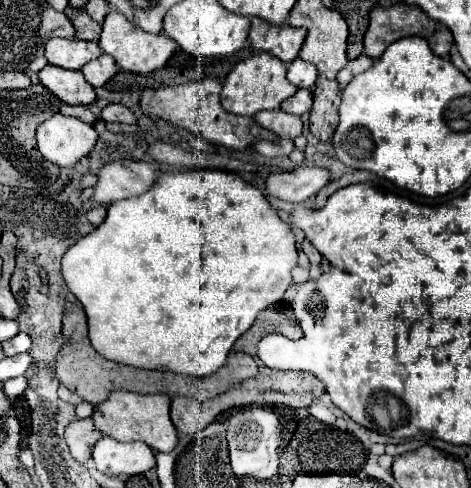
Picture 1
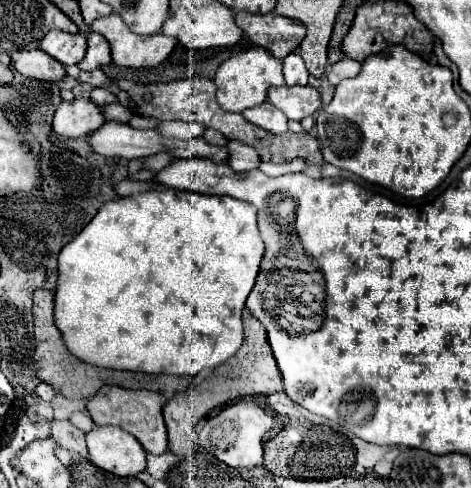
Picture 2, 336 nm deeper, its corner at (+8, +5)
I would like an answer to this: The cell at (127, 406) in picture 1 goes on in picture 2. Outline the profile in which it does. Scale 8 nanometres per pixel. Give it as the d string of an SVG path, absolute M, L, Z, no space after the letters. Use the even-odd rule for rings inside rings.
M102 387L86 405L90 417L94 419L96 425L118 425L130 435L134 435L142 447L148 453L160 455L168 449L168 437L166 437L166 425L162 419L162 407L166 399L156 393L156 391L132 391L132 389L122 389L122 387Z

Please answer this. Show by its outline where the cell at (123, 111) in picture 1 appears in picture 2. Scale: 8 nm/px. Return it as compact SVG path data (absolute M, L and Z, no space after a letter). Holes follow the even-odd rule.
M102 87L94 89L92 95L90 95L90 99L92 99L92 103L96 103L98 107L104 107L104 105L108 105L108 103L116 103L116 97L114 97L108 89L102 89Z

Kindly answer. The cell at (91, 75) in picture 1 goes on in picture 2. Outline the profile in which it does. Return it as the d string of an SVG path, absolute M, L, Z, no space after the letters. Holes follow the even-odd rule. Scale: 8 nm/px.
M86 33L88 37L88 53L86 57L78 63L78 67L82 71L94 71L102 65L108 65L112 59L110 59L110 47L108 47L108 41L100 35L100 33Z

